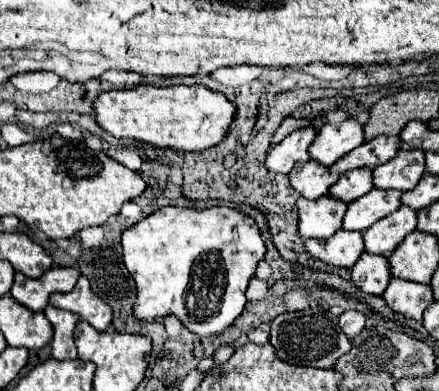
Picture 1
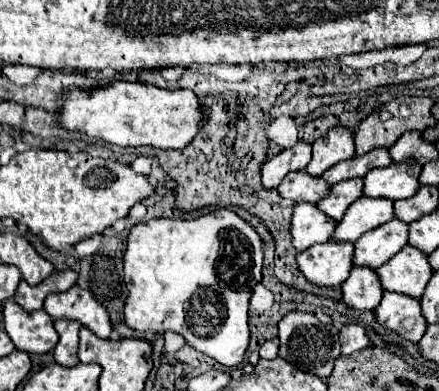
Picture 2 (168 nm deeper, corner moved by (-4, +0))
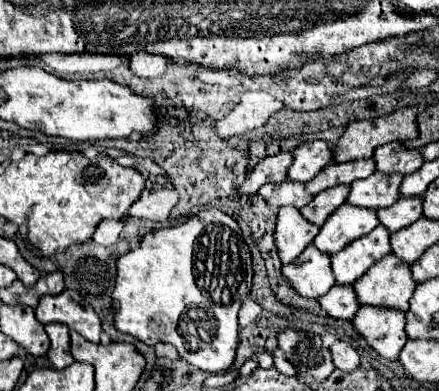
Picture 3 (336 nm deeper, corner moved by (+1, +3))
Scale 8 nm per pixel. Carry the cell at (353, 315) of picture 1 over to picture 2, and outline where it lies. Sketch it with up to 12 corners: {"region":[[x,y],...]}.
{"region":[[359,324],[339,332],[341,356],[351,356],[369,346]]}

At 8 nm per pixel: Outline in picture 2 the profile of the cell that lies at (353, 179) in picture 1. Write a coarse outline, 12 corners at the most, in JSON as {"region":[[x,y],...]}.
{"region":[[361,178],[331,186],[317,208],[339,222],[363,192]]}

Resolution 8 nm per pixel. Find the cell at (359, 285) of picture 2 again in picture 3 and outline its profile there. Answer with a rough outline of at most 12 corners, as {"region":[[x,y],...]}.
{"region":[[334,285],[320,305],[352,321],[360,309],[352,285]]}

